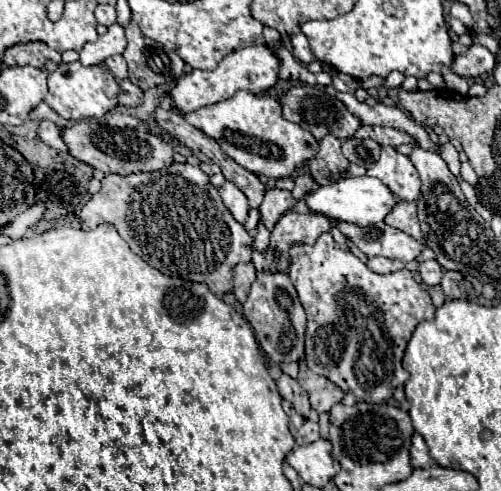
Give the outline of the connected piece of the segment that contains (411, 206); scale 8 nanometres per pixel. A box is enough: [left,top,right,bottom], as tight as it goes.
[384,201,422,239]

